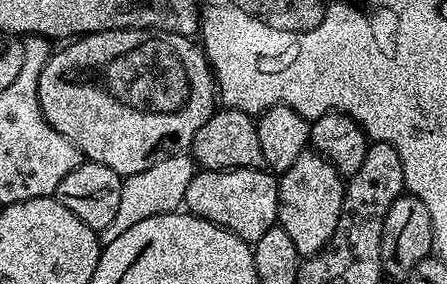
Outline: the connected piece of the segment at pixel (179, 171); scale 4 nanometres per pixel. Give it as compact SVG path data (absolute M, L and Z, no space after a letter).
M181 153L153 164L153 168L145 168L145 172L126 175L121 188L121 204L117 204L117 216L113 216L113 221L98 231L100 243L106 244L117 240L121 232L133 228L133 224L149 216L178 211L183 206L185 188L189 188L189 180L196 172L196 163L186 153Z

